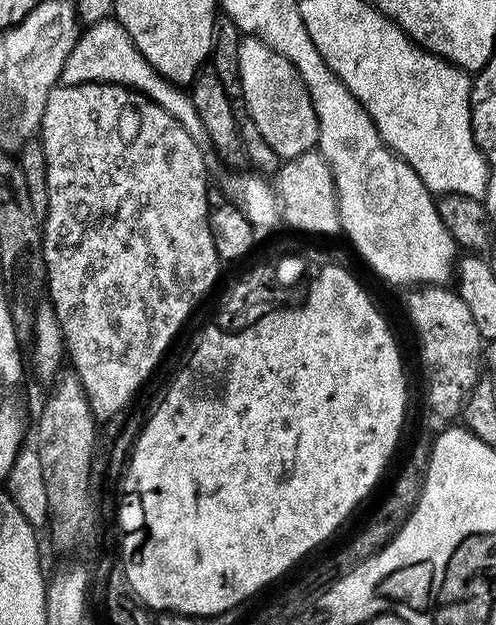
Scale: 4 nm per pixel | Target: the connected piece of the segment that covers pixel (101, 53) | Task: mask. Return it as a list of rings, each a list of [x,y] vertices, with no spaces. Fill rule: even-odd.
[[[109,17],[91,24],[77,38],[74,49],[66,57],[66,65],[60,74],[60,83],[66,87],[82,85],[83,83],[117,83],[123,87],[131,87],[133,91],[143,91],[147,99],[152,99],[159,107],[166,109],[170,117],[177,119],[194,137],[201,149],[209,146],[206,129],[198,117],[192,104],[192,96],[187,90],[181,89],[169,79],[163,79],[153,67],[138,53],[132,38],[122,29],[115,18]],[[88,31],[88,32],[87,32]]]

